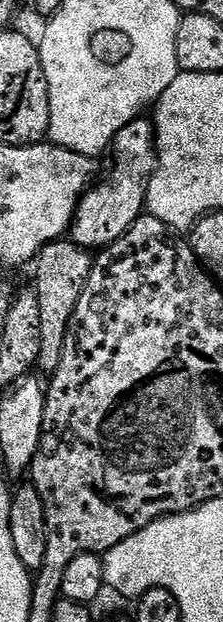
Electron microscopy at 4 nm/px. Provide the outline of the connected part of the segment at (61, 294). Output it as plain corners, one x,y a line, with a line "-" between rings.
61,238
52,244
47,244
36,255
34,291
42,314
42,350
38,368
45,374
56,372
58,362
62,362
62,346
66,342
68,327
72,321
74,310
78,306
78,298
82,298
82,290
92,273
93,263
93,253
87,248
79,248
68,238

